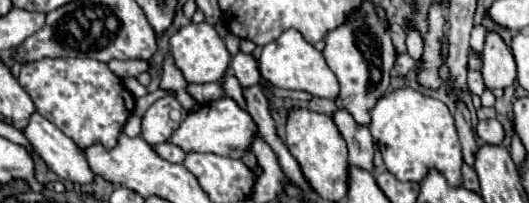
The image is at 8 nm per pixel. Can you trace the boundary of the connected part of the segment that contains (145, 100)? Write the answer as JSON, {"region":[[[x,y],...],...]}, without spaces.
{"region":[[[160,89],[158,91],[154,91],[154,93],[148,93],[146,97],[140,97],[138,101],[136,101],[136,107],[134,107],[134,117],[142,117],[142,113],[146,113],[146,109],[156,101],[156,99],[160,99],[160,97],[164,97],[164,95],[172,95],[172,93],[162,93]]]}

